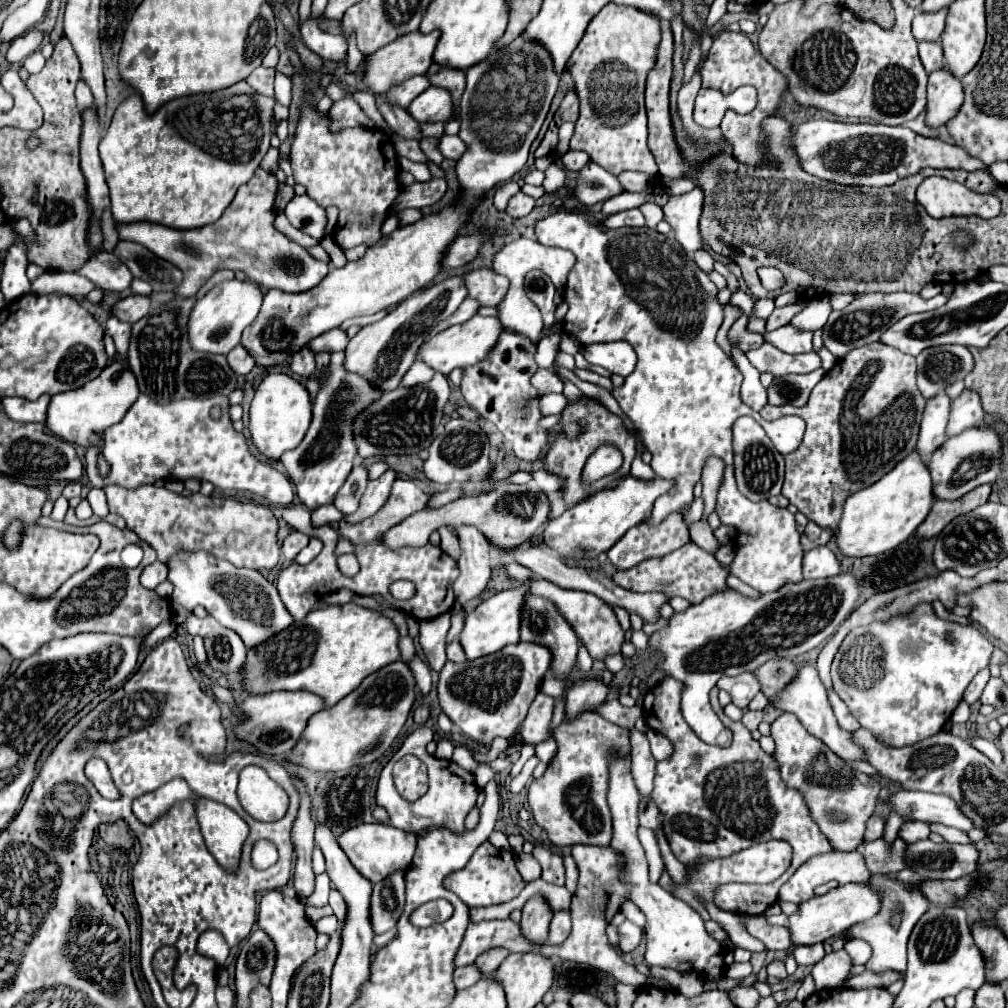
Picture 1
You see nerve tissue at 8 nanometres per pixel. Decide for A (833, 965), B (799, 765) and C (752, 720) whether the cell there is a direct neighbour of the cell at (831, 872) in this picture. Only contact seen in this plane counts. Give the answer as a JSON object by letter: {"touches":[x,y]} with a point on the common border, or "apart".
{"A":"apart","B":{"touches":[845,851]},"C":"apart"}

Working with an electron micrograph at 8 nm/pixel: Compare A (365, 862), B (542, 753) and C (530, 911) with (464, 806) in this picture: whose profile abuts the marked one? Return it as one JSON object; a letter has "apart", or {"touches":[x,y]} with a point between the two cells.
{"A":{"touches":[402,830]},"B":"apart","C":"apart"}

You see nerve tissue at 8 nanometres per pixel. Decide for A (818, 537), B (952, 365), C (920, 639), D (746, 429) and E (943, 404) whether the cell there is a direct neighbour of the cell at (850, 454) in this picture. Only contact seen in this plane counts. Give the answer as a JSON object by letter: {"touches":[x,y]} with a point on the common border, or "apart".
{"A":{"touches":[821,527]},"B":{"touches":[916,380]},"C":"apart","D":{"touches":[784,473]},"E":{"touches":[920,423]}}

